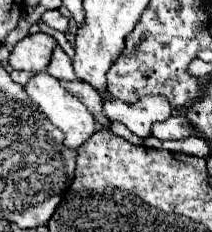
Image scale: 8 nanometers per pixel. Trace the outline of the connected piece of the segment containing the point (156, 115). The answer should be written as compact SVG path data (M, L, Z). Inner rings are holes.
M149 94L133 104L121 102L117 98L103 100L101 112L109 118L109 122L121 122L133 134L147 138L147 136L151 136L151 126L155 122L163 122L171 116L171 106L169 106L167 98Z

